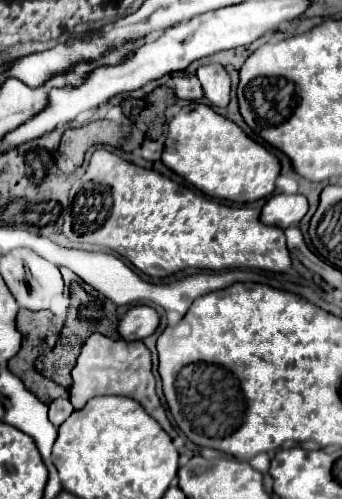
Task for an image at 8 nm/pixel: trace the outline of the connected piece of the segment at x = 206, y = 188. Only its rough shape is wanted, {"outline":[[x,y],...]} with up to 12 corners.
{"outline":[[205,103],[169,121],[161,161],[201,193],[271,195],[277,157]]}

